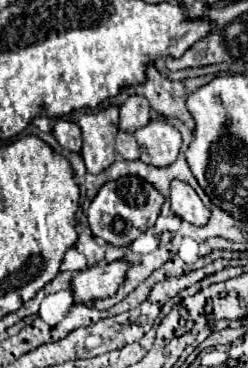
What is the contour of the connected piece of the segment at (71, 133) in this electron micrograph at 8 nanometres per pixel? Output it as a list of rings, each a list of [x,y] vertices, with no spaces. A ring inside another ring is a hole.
[[[57,118],[53,124],[53,136],[65,150],[71,150],[71,152],[81,150],[81,128],[75,122]]]

